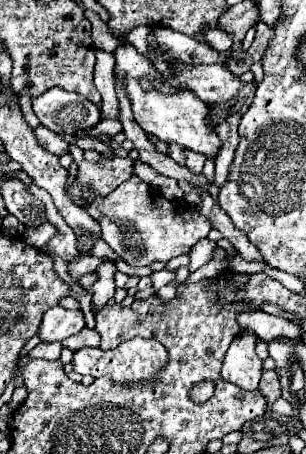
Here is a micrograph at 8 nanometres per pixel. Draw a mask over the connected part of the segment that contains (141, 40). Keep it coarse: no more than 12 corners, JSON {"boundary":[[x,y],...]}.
{"boundary":[[137,26],[125,34],[125,40],[141,54],[149,52],[147,34],[151,26]]}

